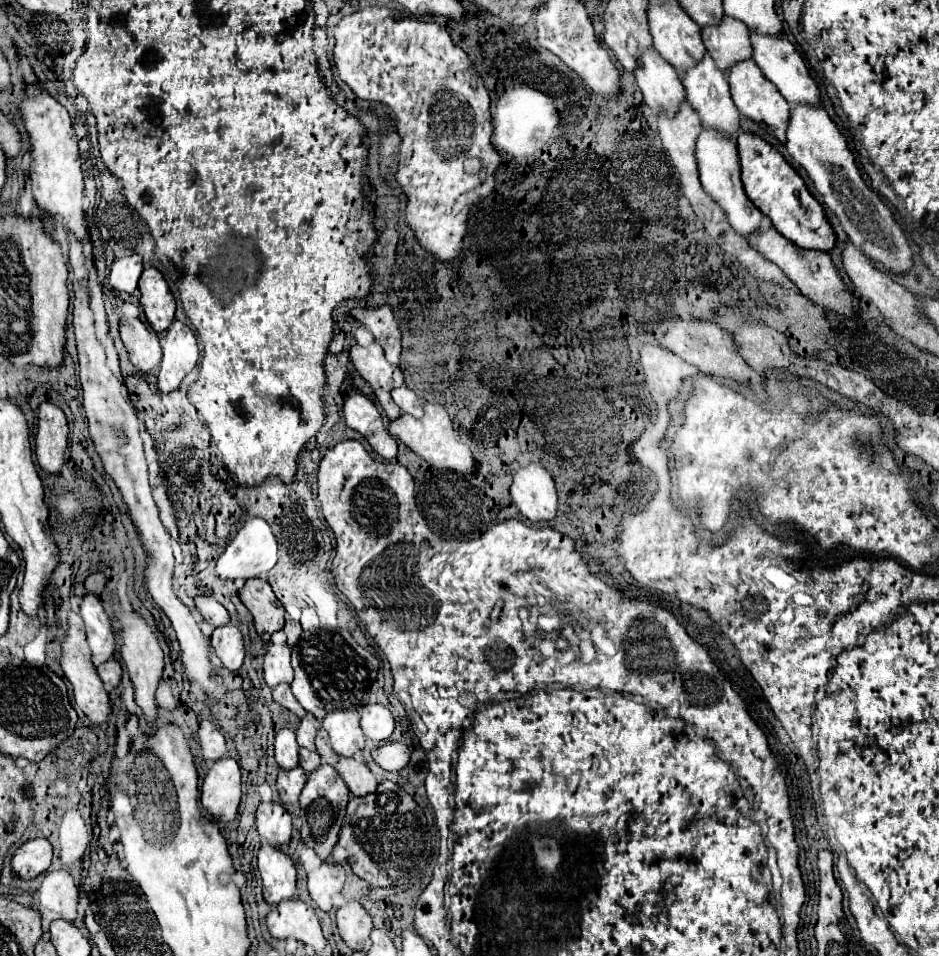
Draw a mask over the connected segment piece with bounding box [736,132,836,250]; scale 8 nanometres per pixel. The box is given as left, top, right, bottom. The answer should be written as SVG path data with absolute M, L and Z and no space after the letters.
M742 132L738 134L736 144L738 144L740 166L742 166L742 184L752 204L772 220L772 226L782 236L796 242L798 246L810 250L832 250L836 236L826 220L824 208L808 192L804 180L784 160L784 156L758 134Z

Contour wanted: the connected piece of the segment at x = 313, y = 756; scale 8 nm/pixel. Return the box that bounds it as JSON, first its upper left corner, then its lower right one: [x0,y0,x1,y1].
[300,748,322,774]

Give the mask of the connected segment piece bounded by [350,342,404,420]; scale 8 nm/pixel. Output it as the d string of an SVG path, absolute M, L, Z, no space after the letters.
M372 342L368 346L358 346L358 344L352 346L350 360L358 370L358 374L372 386L388 418L396 420L400 416L400 408L390 398L390 390L404 384L404 374L400 366L394 366L386 360L384 348L380 346L380 342Z

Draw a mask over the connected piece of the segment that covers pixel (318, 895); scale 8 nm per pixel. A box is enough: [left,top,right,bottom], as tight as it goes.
[308,862,346,912]

